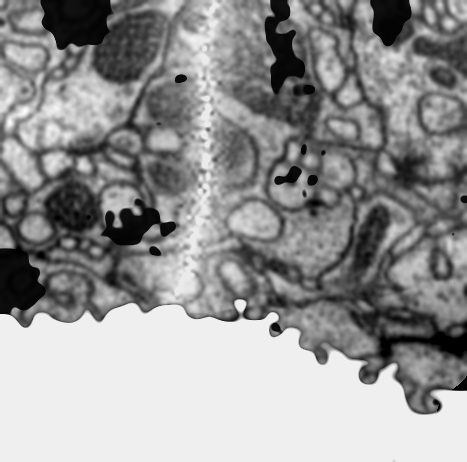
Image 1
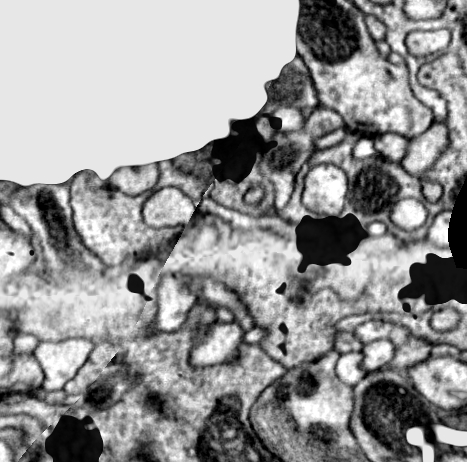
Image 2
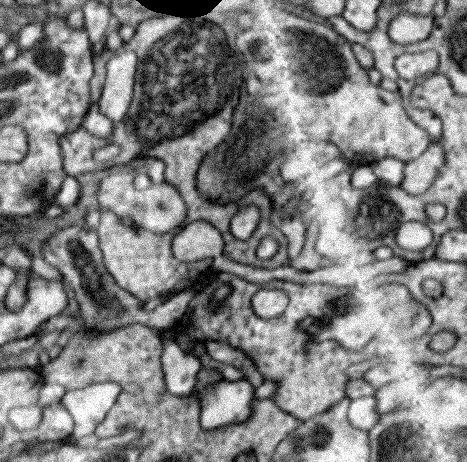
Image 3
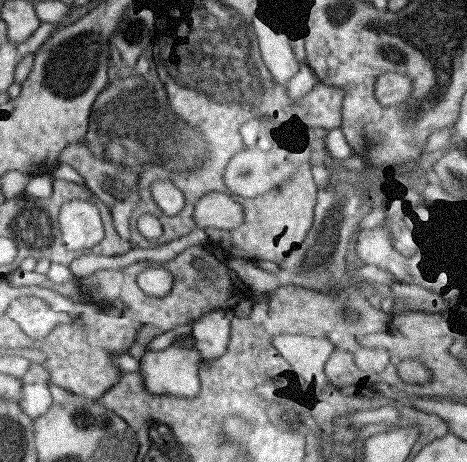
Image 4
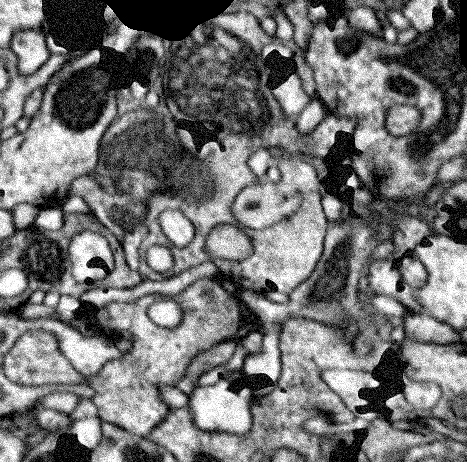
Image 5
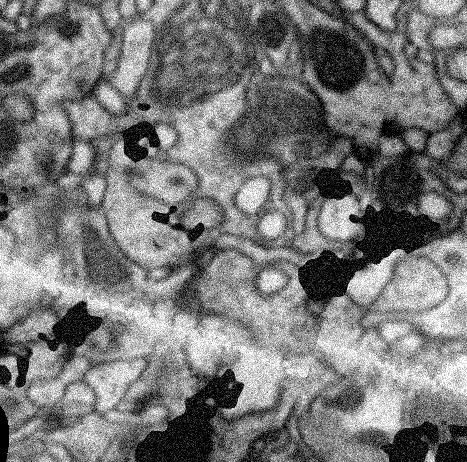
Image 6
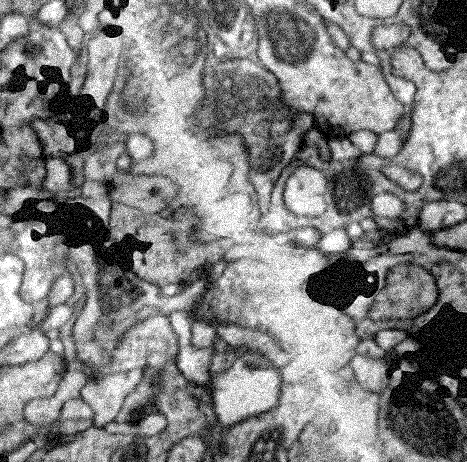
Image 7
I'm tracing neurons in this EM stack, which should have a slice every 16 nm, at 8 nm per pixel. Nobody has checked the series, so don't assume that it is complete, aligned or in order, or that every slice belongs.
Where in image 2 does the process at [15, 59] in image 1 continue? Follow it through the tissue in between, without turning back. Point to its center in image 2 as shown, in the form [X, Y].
[424, 43]

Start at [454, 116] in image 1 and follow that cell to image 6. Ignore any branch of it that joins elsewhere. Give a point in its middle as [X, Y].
[19, 108]

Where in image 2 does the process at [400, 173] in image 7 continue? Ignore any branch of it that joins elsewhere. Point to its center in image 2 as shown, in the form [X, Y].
[432, 191]

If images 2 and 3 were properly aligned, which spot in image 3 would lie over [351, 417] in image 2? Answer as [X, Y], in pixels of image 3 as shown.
[368, 461]

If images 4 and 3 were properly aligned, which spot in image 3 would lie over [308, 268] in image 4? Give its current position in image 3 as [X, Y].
[115, 310]

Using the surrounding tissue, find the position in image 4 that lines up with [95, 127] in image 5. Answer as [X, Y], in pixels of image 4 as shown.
[85, 95]

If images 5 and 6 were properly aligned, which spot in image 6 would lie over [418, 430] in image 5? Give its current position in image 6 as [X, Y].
[53, 427]

